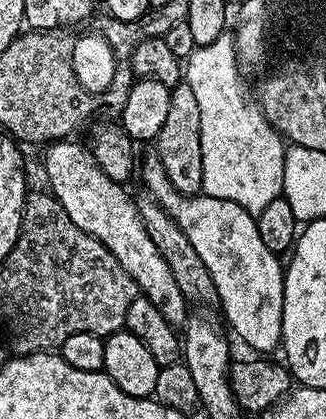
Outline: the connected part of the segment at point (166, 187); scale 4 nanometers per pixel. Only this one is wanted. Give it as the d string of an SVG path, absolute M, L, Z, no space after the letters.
M150 152L143 162L141 159L140 174L141 170L145 193L168 212L184 236L188 236L200 260L204 260L204 268L212 272L218 302L226 313L225 325L238 333L244 345L254 349L251 351L262 356L269 355L269 350L277 351L282 341L284 266L279 255L271 252L264 240L260 240L257 217L240 208L240 204L232 204L232 200L216 200L201 192L189 196L176 192L157 153Z

